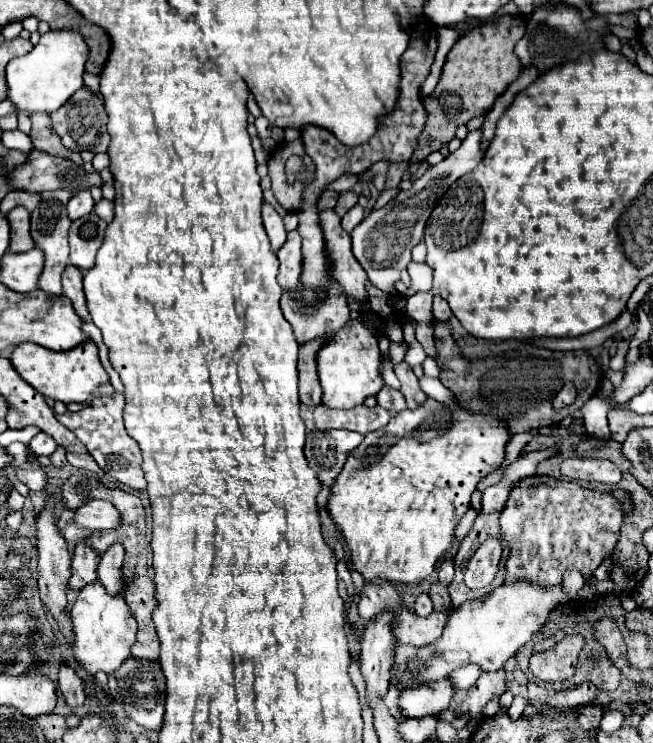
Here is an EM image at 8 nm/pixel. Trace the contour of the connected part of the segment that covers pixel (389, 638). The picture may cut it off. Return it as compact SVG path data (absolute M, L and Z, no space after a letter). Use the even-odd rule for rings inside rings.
M382 613L366 625L362 641L360 671L368 683L368 701L384 697L390 685L390 669L394 665L394 633L390 629L394 617Z

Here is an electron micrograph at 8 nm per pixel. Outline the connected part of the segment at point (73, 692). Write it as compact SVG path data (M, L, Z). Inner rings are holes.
M62 663L60 671L58 671L58 689L64 695L66 703L76 707L82 705L86 699L86 691L84 691L84 681L82 677L74 671L74 667L70 663Z

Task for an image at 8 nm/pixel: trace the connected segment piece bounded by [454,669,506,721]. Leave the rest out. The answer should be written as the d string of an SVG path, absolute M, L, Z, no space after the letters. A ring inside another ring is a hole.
M504 669L494 673L482 673L478 681L468 690L456 690L454 700L460 705L460 713L468 711L470 721L482 719L482 709L494 697L500 697L506 691L506 673Z

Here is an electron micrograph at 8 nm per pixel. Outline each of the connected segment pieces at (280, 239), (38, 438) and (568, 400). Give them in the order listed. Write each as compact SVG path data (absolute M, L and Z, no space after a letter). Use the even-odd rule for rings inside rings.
M268 203L262 205L262 221L264 221L264 229L270 237L270 245L274 251L278 251L284 241L286 241L286 229L284 229L284 223L282 223L282 217L276 213L276 209Z
M38 433L29 442L29 446L35 455L52 455L56 445L54 445L54 439L48 437L46 433Z
M564 383L564 387L560 389L560 393L554 399L554 407L564 409L564 407L574 403L574 397L576 397L576 387L572 383Z

